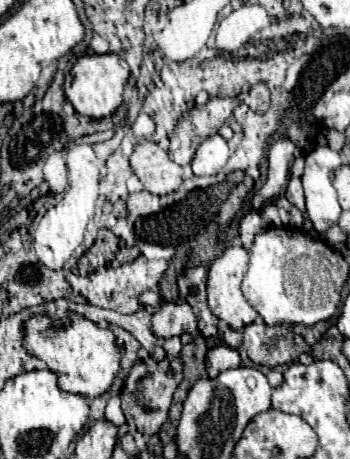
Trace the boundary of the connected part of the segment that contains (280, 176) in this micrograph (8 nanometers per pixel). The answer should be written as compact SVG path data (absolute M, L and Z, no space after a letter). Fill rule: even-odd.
M284 136L284 138L278 138L270 150L268 150L268 176L266 176L266 182L264 186L252 196L252 206L256 210L260 210L262 202L266 200L266 196L270 194L282 194L286 190L286 184L288 184L288 178L290 178L290 164L294 160L294 150L296 150L296 144Z

